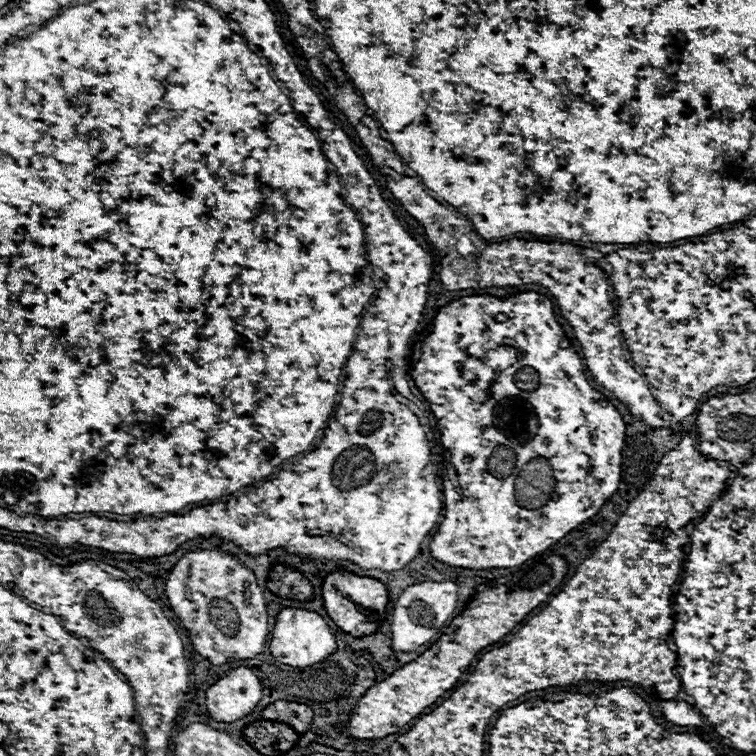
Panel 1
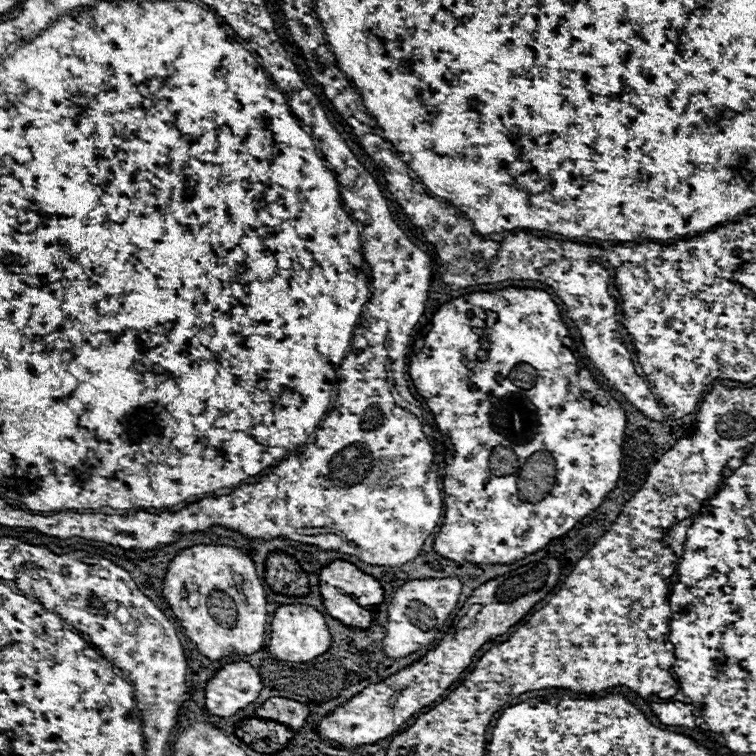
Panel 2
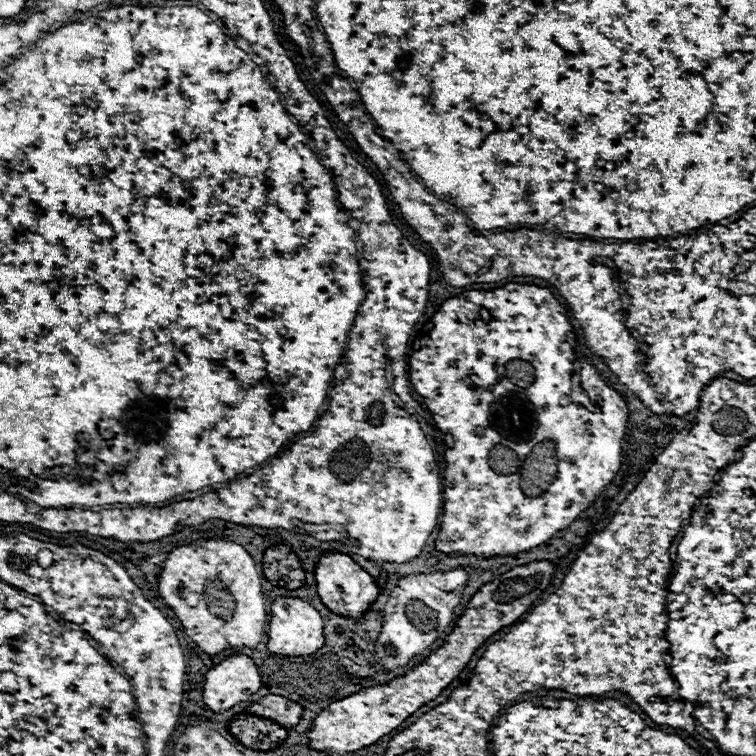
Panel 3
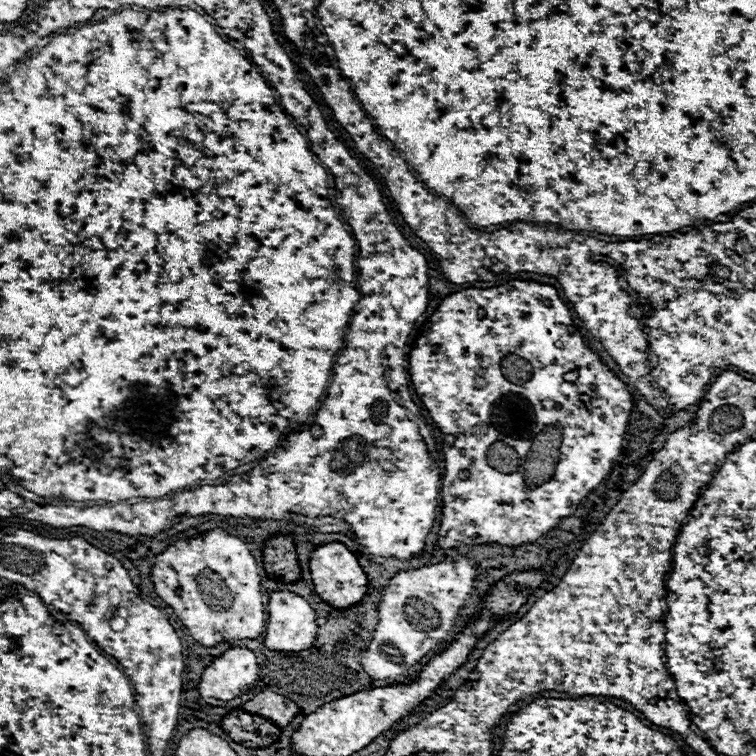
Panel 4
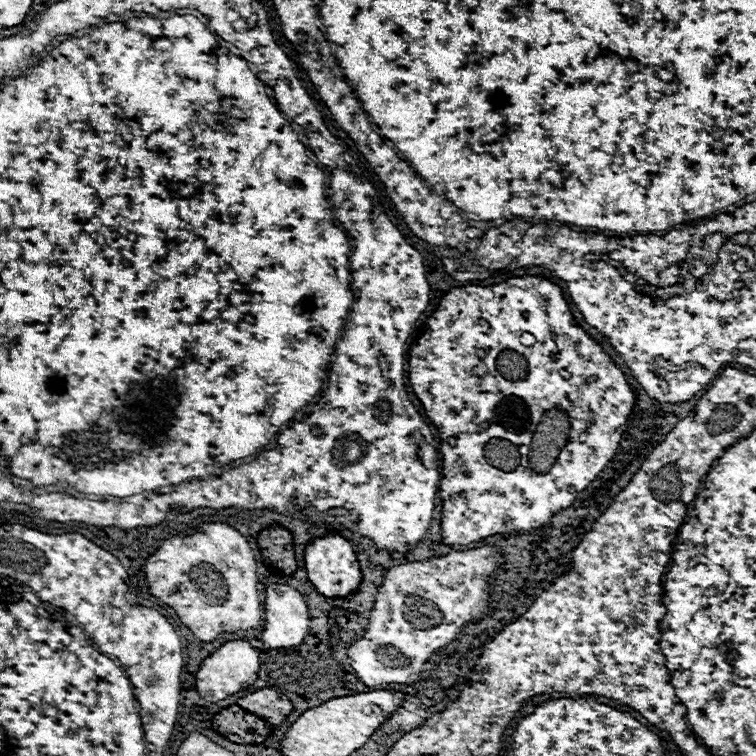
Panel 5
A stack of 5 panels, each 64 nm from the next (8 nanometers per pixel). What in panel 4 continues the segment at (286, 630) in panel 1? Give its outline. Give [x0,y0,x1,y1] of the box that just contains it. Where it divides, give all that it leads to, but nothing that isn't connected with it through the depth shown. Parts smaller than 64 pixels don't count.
[264,590,316,652]

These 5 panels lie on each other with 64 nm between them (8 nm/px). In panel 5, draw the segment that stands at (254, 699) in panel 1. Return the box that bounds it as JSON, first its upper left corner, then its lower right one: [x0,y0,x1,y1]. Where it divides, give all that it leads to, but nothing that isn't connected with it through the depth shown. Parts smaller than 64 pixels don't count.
[196,638,260,702]

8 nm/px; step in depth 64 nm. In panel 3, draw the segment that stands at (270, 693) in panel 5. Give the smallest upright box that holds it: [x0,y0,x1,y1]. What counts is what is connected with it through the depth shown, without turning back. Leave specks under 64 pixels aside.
[248,694,302,728]

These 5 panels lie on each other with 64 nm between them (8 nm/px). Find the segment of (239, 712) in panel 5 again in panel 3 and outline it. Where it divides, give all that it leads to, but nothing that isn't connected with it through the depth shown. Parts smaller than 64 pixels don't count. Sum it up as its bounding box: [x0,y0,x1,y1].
[228,716,286,750]

